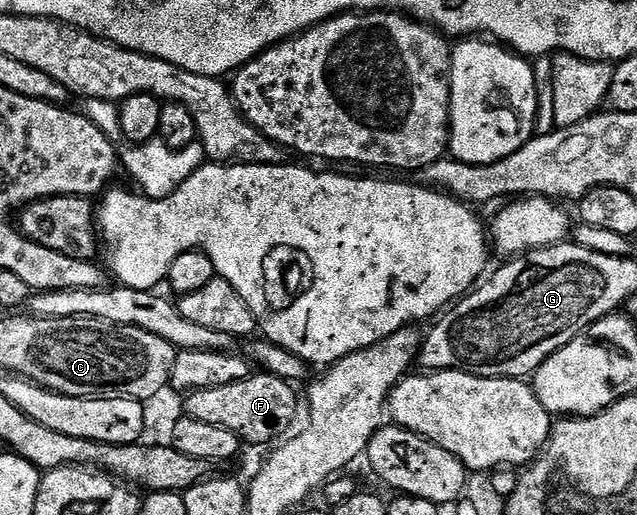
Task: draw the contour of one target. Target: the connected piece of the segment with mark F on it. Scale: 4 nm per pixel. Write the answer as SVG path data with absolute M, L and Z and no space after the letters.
M252 373L245 381L233 381L229 385L217 385L190 392L184 398L187 399L183 403L187 410L184 412L197 421L206 421L208 425L221 425L229 429L239 436L244 444L274 444L292 430L290 427L295 419L295 391L291 387L294 386L288 380L280 379L278 375Z

